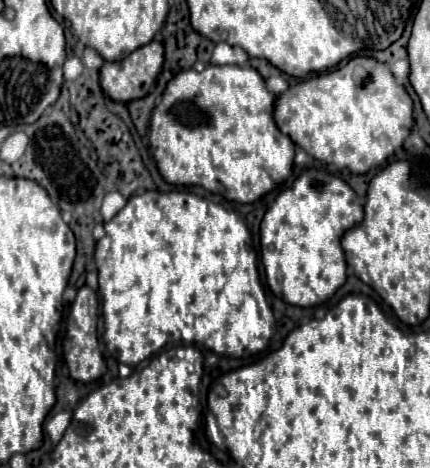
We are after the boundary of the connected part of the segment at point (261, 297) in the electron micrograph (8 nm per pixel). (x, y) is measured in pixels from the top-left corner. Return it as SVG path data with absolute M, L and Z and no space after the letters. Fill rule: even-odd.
M176 189L174 192L157 192L155 190L155 192L131 196L127 206L113 220L109 220L109 224L105 224L105 236L97 242L95 264L99 268L99 292L103 294L103 343L106 349L115 356L117 362L123 362L131 368L137 368L143 360L157 354L167 344L170 334L173 338L173 330L182 330L182 338L180 338L182 342L197 342L215 354L233 356L233 358L247 358L247 356L261 354L269 346L269 340L275 334L275 316L273 316L273 309L267 301L259 272L257 272L257 254L253 250L251 234L245 226L244 219L224 205L187 190Z

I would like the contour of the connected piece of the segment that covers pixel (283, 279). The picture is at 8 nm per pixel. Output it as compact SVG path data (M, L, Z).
M303 170L301 176L279 192L261 222L261 260L271 292L287 304L313 308L331 298L347 280L347 264L341 238L363 220L363 206L345 180L321 172Z

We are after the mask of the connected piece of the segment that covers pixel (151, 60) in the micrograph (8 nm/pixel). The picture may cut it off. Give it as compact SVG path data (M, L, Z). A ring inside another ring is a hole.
M149 42L119 62L105 62L101 68L101 88L115 102L145 98L163 68L163 44Z

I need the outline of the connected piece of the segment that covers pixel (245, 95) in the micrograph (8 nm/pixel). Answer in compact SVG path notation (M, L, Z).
M209 64L203 72L193 68L179 72L167 84L161 102L153 110L149 126L151 152L161 176L171 184L197 184L209 192L225 196L227 200L243 204L251 204L279 188L293 174L295 144L291 138L281 134L275 124L275 100L277 96L267 90L255 68Z

